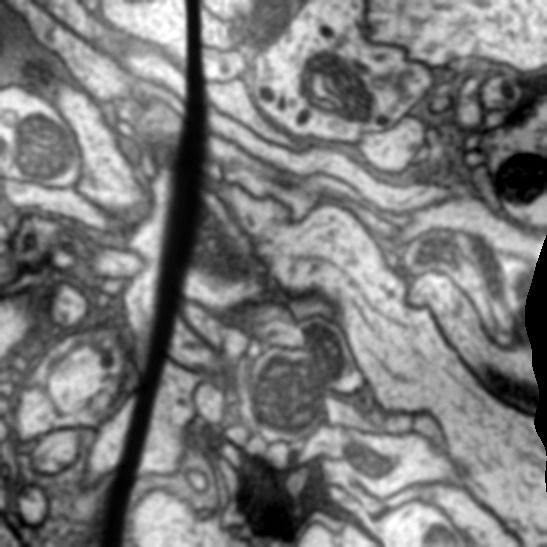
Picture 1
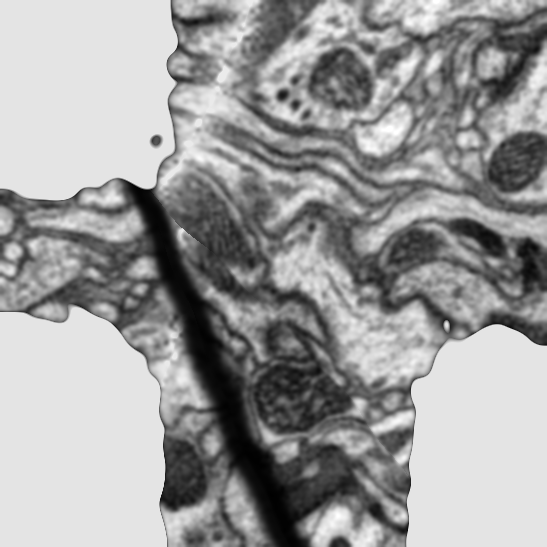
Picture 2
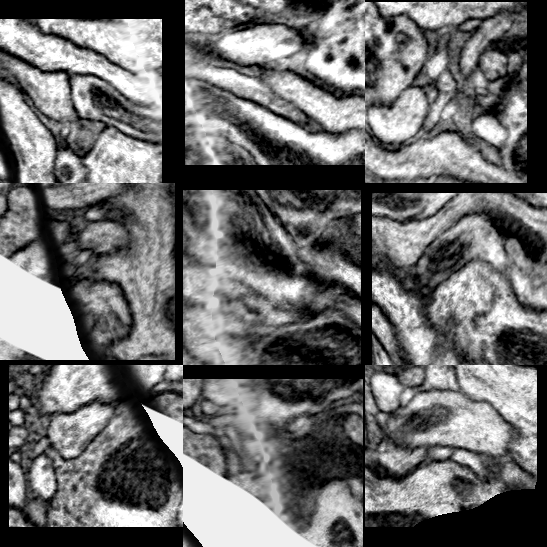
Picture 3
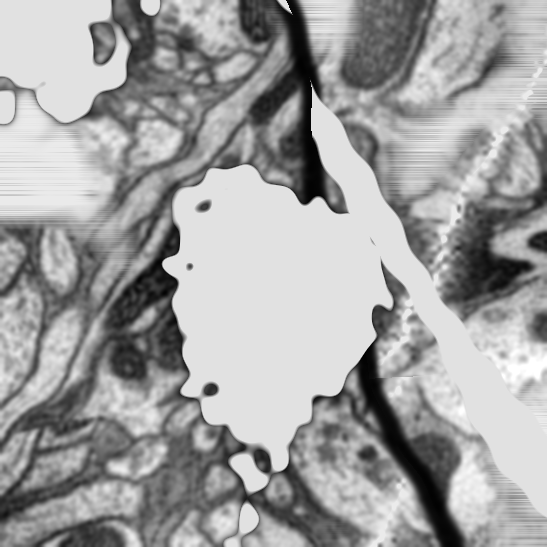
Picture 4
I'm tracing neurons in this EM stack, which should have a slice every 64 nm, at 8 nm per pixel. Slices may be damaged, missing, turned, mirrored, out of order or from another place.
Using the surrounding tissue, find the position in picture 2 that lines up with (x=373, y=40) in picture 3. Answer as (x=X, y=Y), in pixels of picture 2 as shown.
(x=356, y=55)

